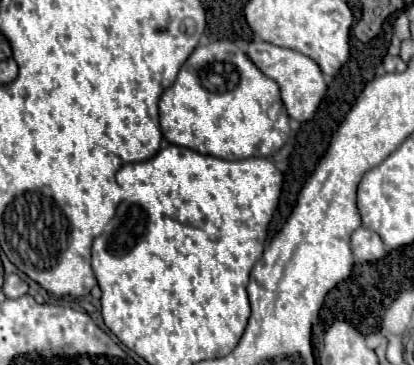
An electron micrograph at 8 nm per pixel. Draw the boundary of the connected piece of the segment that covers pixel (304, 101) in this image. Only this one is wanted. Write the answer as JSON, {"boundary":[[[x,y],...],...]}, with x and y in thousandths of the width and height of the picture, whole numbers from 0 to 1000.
{"boundary":[[[611,110],[601,121],[597,153],[606,159],[606,170],[650,214],[659,214],[674,241],[679,241],[679,268],[688,285],[693,312],[717,329],[717,334],[746,334],[756,323],[756,312],[766,307],[785,252],[790,252],[790,230],[780,219],[780,197],[771,186],[771,175],[761,164],[751,164],[746,153],[698,137],[698,132],[679,132],[679,126],[659,126],[650,115],[630,115],[630,110]]]}

